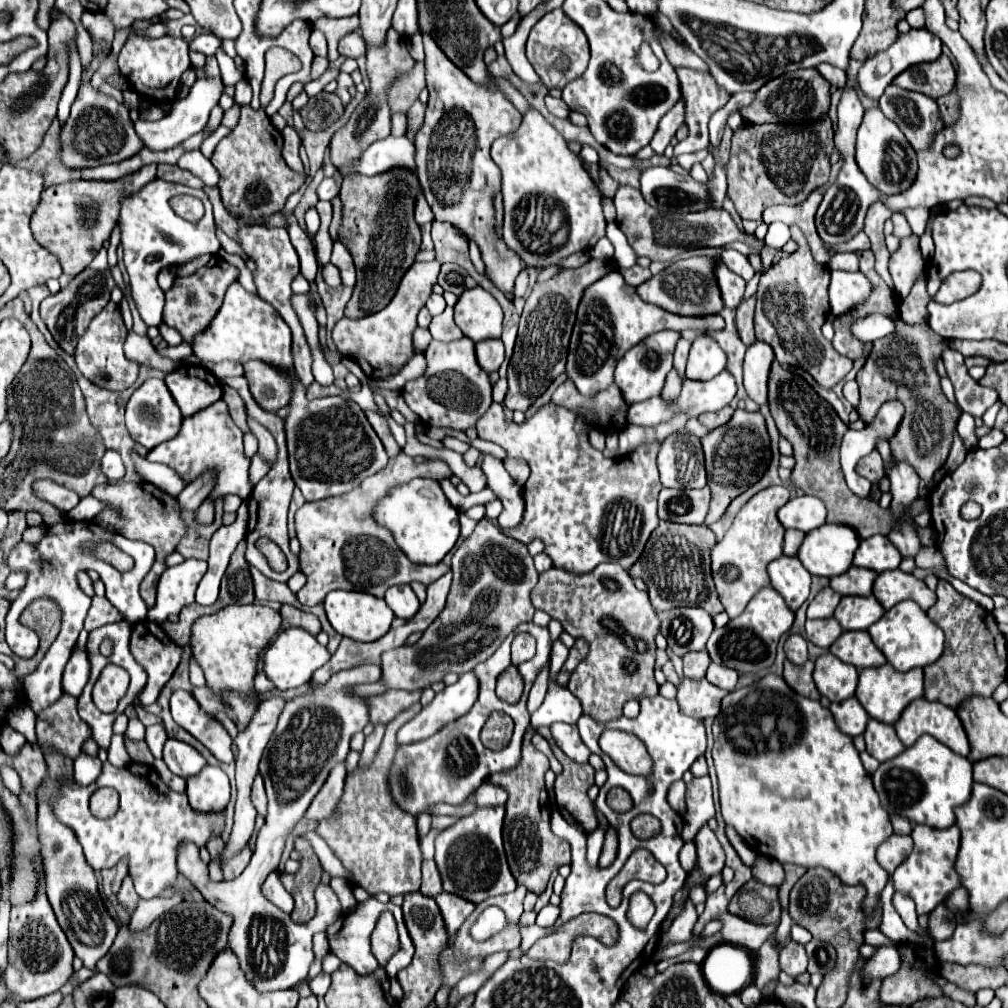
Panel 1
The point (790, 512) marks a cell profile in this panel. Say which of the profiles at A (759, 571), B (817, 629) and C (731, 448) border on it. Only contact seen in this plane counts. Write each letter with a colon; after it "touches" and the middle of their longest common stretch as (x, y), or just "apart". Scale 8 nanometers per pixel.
A: touches (778, 511)
B: apart
C: apart

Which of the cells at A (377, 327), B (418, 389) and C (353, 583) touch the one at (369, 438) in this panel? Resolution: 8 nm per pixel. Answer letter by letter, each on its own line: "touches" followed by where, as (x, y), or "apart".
A: apart
B: apart
C: touches (352, 489)

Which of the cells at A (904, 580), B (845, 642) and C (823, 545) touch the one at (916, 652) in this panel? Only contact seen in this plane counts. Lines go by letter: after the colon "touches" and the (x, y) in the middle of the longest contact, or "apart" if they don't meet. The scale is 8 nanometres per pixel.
A: touches (910, 600)
B: touches (876, 645)
C: apart

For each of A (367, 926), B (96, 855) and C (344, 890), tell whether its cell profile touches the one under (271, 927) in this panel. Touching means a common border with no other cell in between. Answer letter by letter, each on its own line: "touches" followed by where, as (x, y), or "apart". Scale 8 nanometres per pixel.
A: touches (333, 922)
B: touches (176, 849)
C: touches (337, 898)

